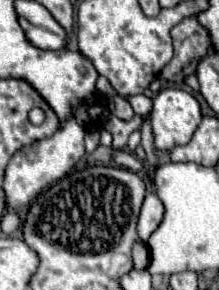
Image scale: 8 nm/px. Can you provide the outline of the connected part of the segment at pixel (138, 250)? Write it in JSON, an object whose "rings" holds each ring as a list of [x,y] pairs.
{"rings":[[[137,240],[133,244],[133,264],[135,264],[135,268],[141,268],[141,270],[145,270],[149,266],[149,248],[143,240]]]}

